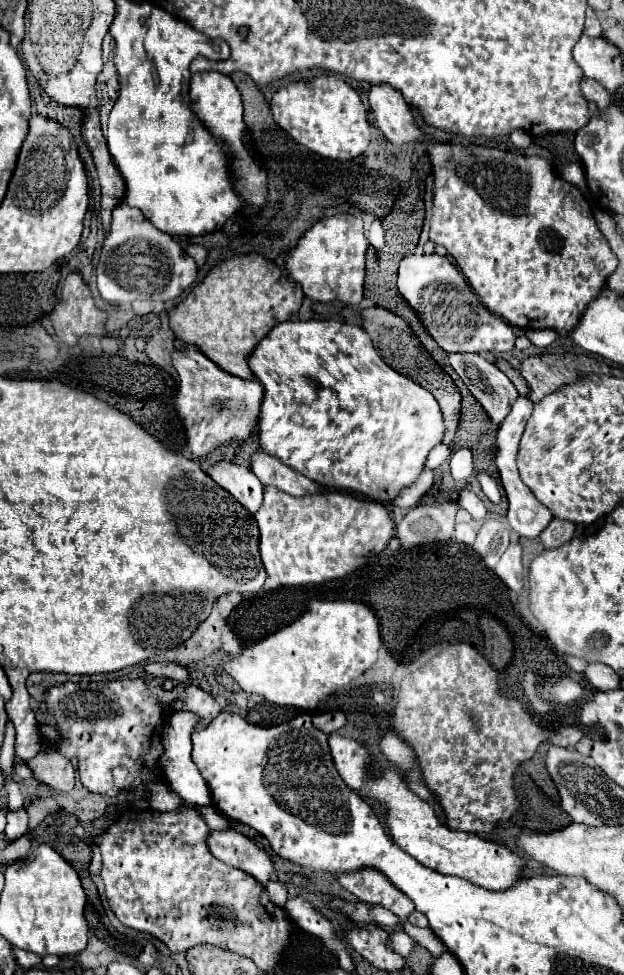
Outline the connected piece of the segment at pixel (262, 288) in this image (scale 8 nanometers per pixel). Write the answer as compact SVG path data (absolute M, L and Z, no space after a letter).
M248 253L226 259L220 267L214 267L204 281L168 313L168 317L178 339L198 345L204 355L208 355L224 371L242 379L254 379L246 359L274 325L284 323L292 317L292 313L298 313L302 299L302 289L296 287L292 279L280 275L276 263L258 253Z

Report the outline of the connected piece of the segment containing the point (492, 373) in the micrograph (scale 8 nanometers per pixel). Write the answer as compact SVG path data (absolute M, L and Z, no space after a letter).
M450 353L448 357L452 369L482 405L490 421L500 425L512 409L512 403L518 399L518 391L510 379L492 361L476 353Z

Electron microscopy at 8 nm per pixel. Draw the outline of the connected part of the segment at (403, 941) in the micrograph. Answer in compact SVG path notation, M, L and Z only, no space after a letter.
M394 931L394 933L390 933L390 947L396 951L396 953L400 953L400 955L404 955L404 957L408 957L410 953L412 953L412 949L416 947L416 941L408 935L408 933L404 933L404 931Z

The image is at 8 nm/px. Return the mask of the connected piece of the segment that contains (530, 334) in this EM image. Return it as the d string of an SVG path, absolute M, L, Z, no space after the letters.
M538 329L538 331L526 331L526 337L530 339L530 343L534 345L534 347L548 347L552 341L556 341L558 339L558 335L554 333L554 331L550 331L550 329L546 329L546 331L542 331L542 329Z

